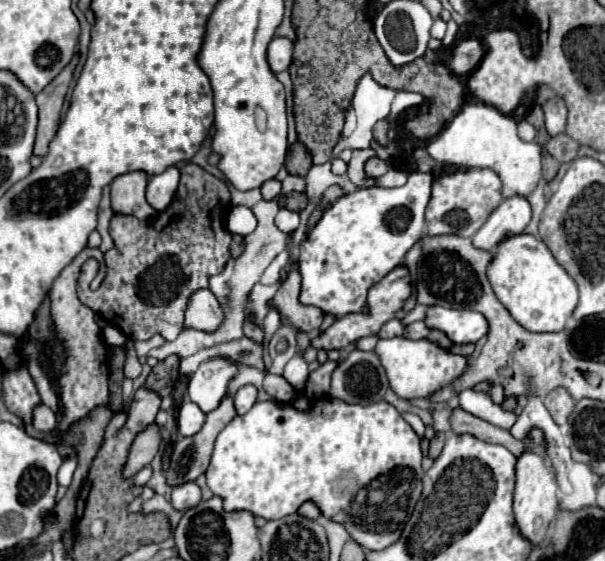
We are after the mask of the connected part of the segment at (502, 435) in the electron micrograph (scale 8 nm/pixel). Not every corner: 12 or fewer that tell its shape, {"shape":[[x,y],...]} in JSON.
{"shape":[[453,410],[453,432],[503,444],[515,456],[527,450],[507,430]]}

